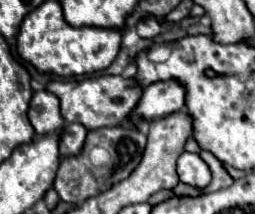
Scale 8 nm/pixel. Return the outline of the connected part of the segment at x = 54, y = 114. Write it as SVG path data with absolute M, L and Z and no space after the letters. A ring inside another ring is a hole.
M46 89L36 91L30 101L28 119L38 135L60 131L60 127L64 125L64 119L60 115L58 97Z

